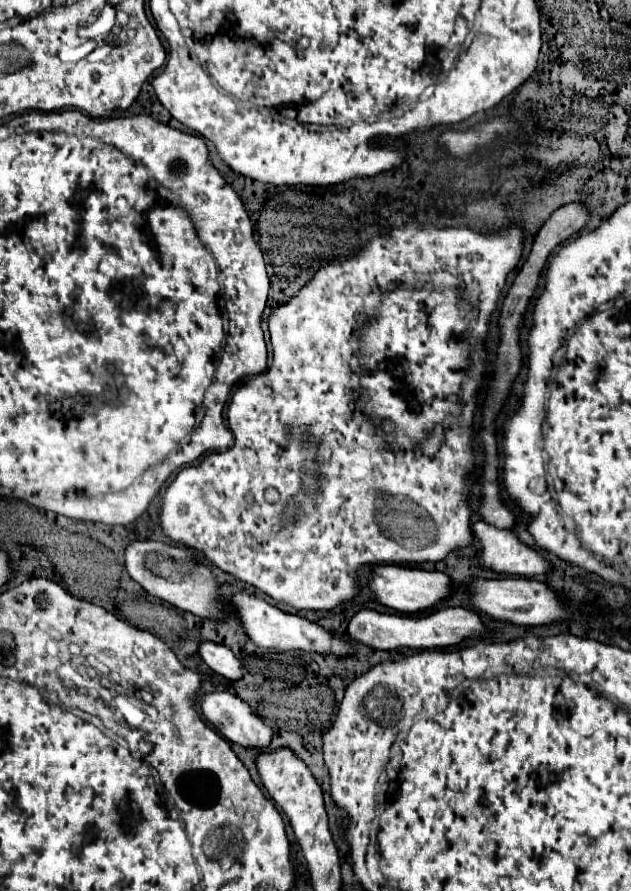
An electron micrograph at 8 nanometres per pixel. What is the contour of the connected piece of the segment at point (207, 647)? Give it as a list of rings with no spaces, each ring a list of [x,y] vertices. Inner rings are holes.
[[[202,642],[200,644],[200,656],[202,660],[220,676],[228,680],[240,680],[242,678],[242,668],[238,658],[232,654],[230,648],[214,642]]]

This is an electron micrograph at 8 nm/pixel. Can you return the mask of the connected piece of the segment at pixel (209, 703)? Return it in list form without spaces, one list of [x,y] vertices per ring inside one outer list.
[[[212,692],[202,698],[206,720],[222,732],[222,736],[242,748],[264,750],[270,746],[274,730],[264,724],[252,708],[232,692]]]

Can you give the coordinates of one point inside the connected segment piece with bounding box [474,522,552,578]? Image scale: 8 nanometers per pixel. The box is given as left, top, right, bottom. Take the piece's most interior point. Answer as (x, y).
(502, 551)

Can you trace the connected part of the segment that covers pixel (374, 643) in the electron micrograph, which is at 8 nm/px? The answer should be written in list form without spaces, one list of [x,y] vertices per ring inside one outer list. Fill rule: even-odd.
[[[442,608],[438,612],[426,616],[392,616],[378,614],[374,610],[360,610],[348,624],[348,634],[360,644],[372,646],[376,650],[396,650],[400,646],[408,646],[414,650],[434,650],[434,648],[450,648],[458,646],[466,638],[484,638],[488,636],[488,628],[484,626],[480,614],[466,608]]]

